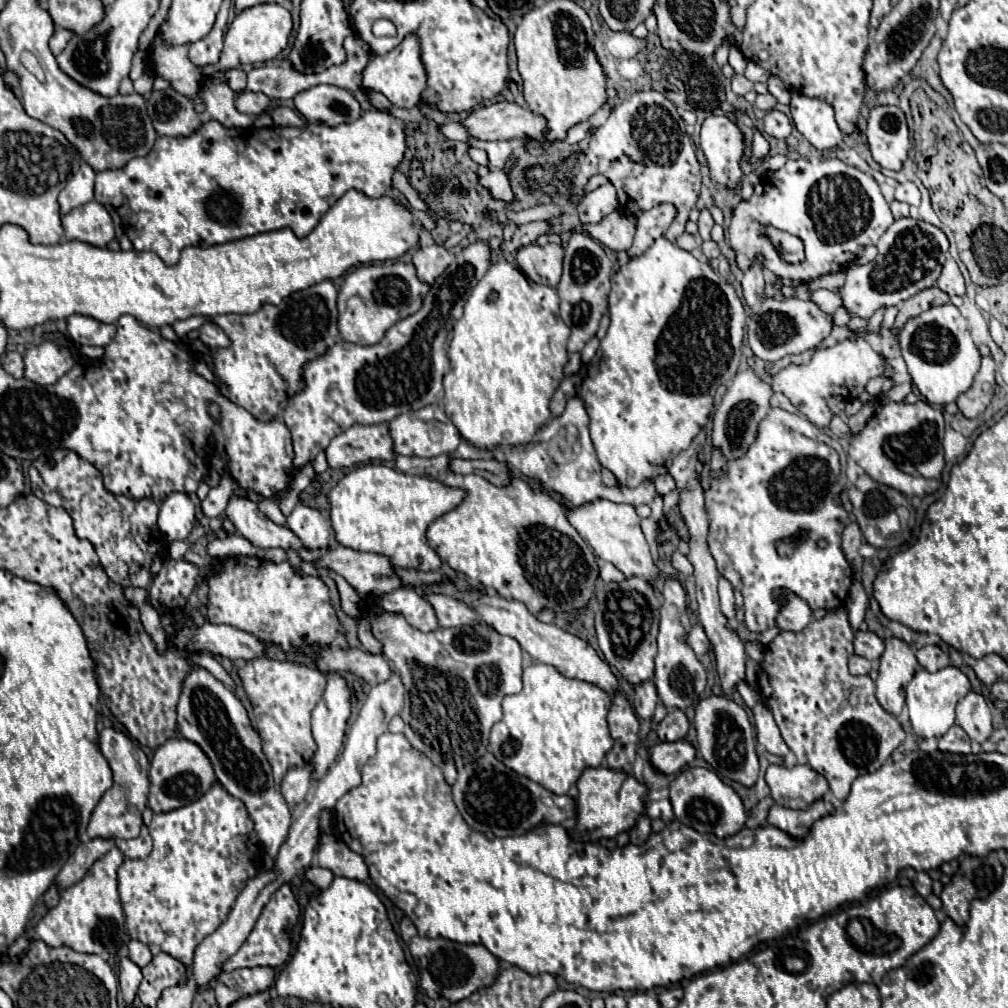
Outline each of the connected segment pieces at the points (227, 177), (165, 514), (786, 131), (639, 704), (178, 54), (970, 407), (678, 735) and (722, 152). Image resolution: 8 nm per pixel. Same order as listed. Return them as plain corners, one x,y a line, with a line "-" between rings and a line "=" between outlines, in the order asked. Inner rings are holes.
376,108
364,112
354,122
334,128
306,122
302,128
268,126
236,130
208,120
190,136
162,136
148,156
130,160
120,170
98,172
96,202
116,208
134,250
152,250
164,264
172,266
180,260
180,252
186,246
214,246
280,228
292,228
298,238
304,238
348,190
354,188
370,198
388,196
392,192
392,176
404,160
404,152
404,122
=
174,492
162,500
158,526
168,540
186,540
194,528
194,504
186,494
=
770,110
764,116
764,130
766,130
766,134
770,134
774,138
786,138
792,132
792,124
786,114
782,114
778,110
=
646,680
642,684
636,686
636,696
634,696
634,708
636,708
636,714
640,718
652,718
654,714
654,708
658,704
658,694
656,694
656,686
654,686
654,680
=
156,40
150,48
148,60
152,62
154,72
158,76
170,80
176,92
192,98
196,108
200,108
200,112
204,110
204,104
198,100
198,88
200,88
198,84
202,80
202,74
200,74
200,68
188,60
188,46
164,48
164,44
=
990,356
982,358
982,368
976,374
972,386
968,388
968,392
960,394
960,398
956,400
960,412
966,418
978,418
992,402
994,386
996,386
994,372
996,372
996,362
=
670,710
668,716
658,726
660,742
678,742
688,736
688,718
682,710
=
726,116
706,118
700,132
700,146
706,154
712,180
734,188
742,176
740,156
744,152
738,126

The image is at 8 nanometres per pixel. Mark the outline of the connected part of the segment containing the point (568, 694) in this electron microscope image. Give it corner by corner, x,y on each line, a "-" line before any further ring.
532,664
524,670
524,688
520,694
506,696
502,702
504,718
492,728
490,748
492,754
512,768
514,772
530,778
532,782
544,786
554,794
566,794
578,780
584,768
596,768
606,758
608,750
614,746
614,740
608,732
608,712
612,698
598,686
582,680
572,680
562,676
556,668
548,664

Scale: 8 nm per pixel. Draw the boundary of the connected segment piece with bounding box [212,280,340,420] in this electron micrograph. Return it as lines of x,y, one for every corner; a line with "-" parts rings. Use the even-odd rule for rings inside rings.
330,280
314,284
306,290
294,292
280,306
264,304
254,314
214,316
212,322
218,324
228,334
228,338
232,340
230,348
212,350
212,356
216,360
214,372
224,382
224,386
220,390
234,404
252,412
258,420
272,420
284,408
288,396
302,388
300,372
302,372
304,362
314,360
316,356
320,356
320,352
326,352
332,344
336,344
340,340
340,336
338,336
338,310
336,310
336,288

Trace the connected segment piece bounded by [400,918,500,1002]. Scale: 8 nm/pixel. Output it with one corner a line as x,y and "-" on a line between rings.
402,918
400,936
408,944
410,954
418,966
422,988
430,998
444,996
450,1002
458,1002
474,994
478,988
492,984
492,976
498,972
498,958
492,956
484,946
478,944
458,944
446,938
424,938
418,934
410,918

